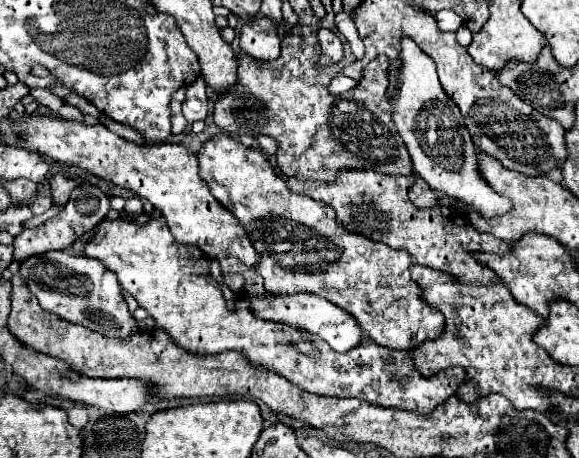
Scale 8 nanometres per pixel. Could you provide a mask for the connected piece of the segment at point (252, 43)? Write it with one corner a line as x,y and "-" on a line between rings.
266,17
244,23
240,33
240,49
258,61
272,61
280,55
280,37
276,25

